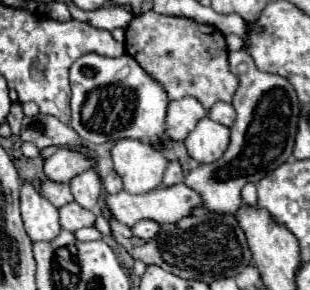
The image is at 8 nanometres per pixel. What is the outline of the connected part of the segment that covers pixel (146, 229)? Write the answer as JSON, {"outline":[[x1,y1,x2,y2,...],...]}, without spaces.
{"outline":[[142,220,142,222,138,222,138,224,132,226,132,234,138,236,138,238,142,238,142,240,154,238,158,234,158,230,160,230,160,226,156,222,152,222,152,220]]}

